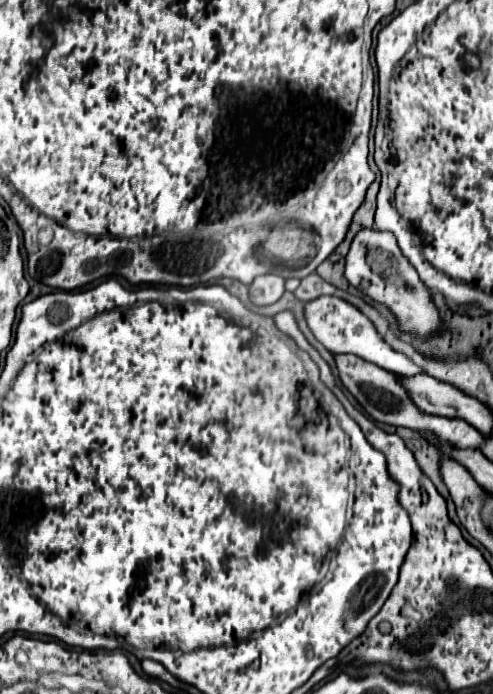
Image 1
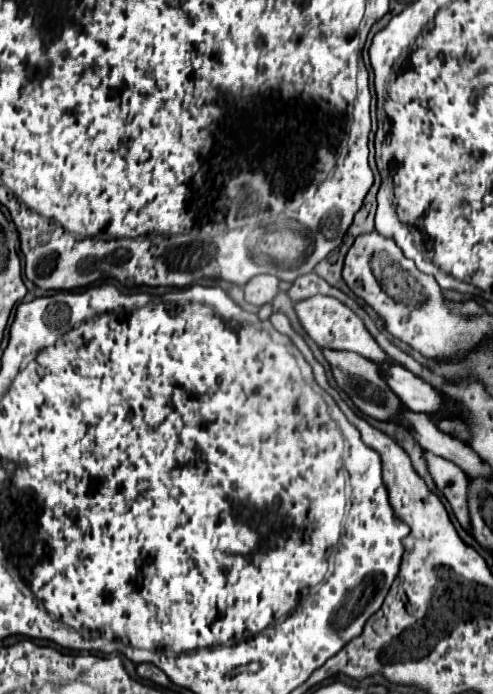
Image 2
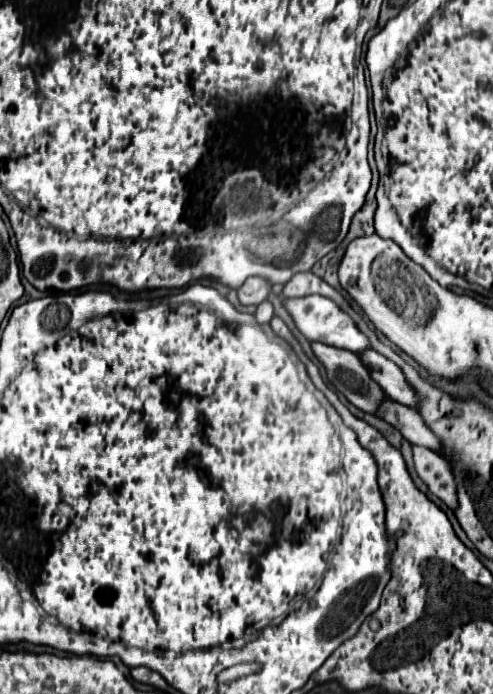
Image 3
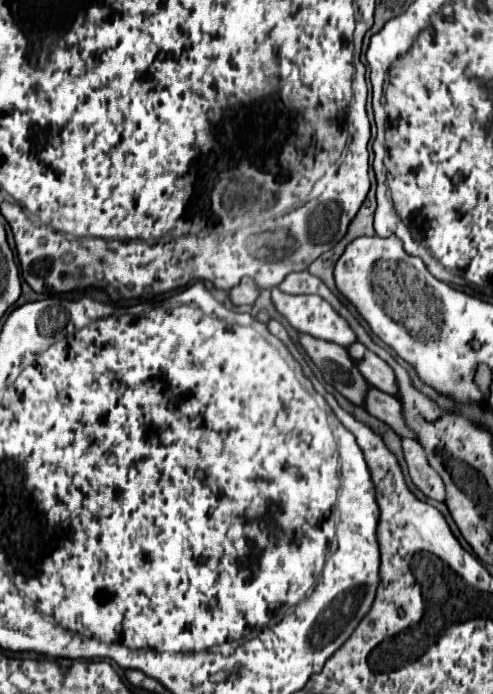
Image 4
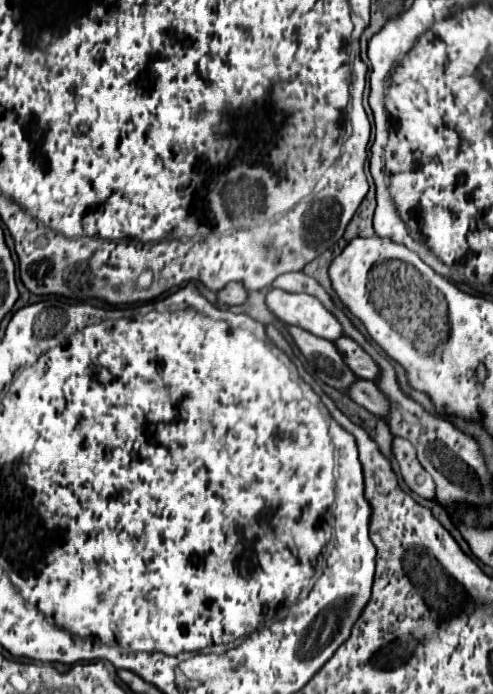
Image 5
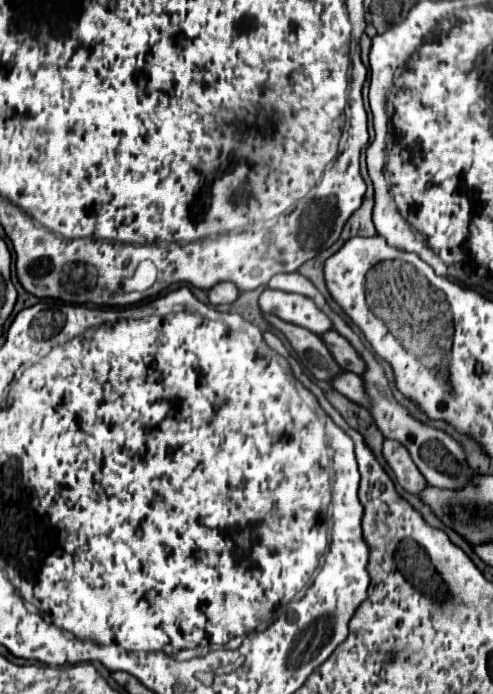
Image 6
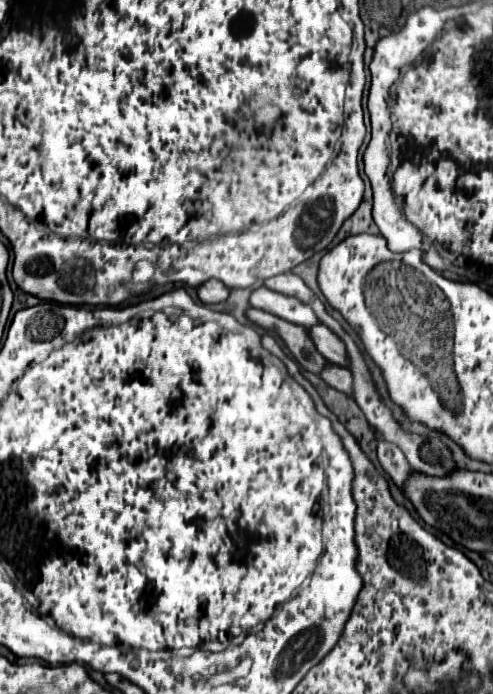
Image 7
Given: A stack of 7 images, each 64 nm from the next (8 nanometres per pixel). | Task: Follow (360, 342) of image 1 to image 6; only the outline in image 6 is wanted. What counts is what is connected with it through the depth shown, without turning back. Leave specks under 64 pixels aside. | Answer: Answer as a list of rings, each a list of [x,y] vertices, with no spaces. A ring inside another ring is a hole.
[[[266,288],[258,298],[258,306],[262,312],[274,314],[286,322],[308,328],[314,334],[322,334],[332,328],[332,322],[316,308],[316,304],[312,304],[312,300],[306,300],[300,294],[288,294]]]

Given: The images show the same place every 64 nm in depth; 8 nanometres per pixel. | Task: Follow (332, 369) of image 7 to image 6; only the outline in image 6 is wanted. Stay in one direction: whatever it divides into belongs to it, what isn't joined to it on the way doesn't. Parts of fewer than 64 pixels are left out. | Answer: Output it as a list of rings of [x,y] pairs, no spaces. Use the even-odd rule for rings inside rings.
[[[340,372],[330,382],[340,394],[348,396],[352,402],[358,402],[362,406],[368,406],[368,400],[364,400],[364,384],[360,384],[360,376],[352,372]]]

